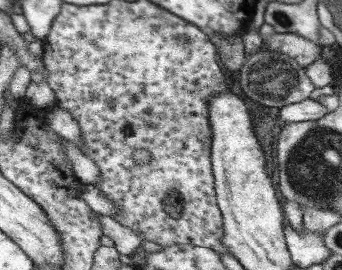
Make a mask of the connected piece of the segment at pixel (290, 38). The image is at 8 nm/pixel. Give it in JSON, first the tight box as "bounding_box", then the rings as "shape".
{"bounding_box":[263,34,324,68],"shape":[[[280,34],[271,36],[271,39],[263,39],[263,44],[272,51],[280,52],[293,58],[301,68],[307,68],[309,64],[323,58],[324,50],[317,43],[299,36],[299,34]]]}

